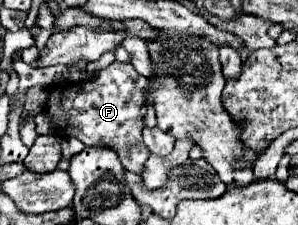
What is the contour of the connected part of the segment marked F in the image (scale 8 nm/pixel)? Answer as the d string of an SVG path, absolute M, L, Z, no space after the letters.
M115 61L101 70L97 77L73 83L71 87L73 91L59 91L57 85L47 89L45 109L57 127L57 133L63 137L77 137L89 147L113 149L127 171L141 175L145 161L151 155L141 139L143 119L139 117L139 111L145 105L145 89L149 89L149 81L141 77L133 65Z

